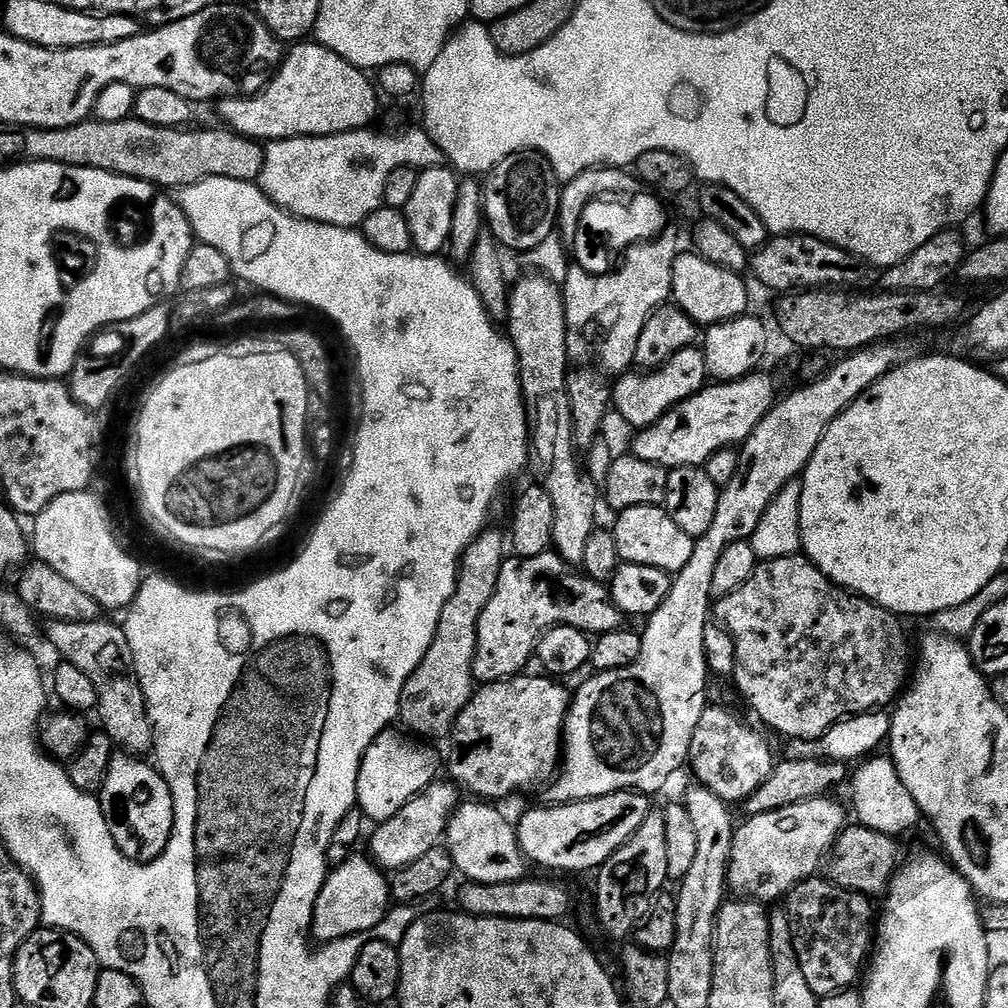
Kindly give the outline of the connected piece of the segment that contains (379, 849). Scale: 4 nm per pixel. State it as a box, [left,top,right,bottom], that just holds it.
[371,782,462,870]

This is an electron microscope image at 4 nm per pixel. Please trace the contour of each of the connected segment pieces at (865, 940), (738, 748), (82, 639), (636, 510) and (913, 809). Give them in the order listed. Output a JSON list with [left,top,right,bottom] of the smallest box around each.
[[786,878,874,998],[688,706,778,802],[47,618,154,754],[610,506,696,574],[851,754,921,838]]

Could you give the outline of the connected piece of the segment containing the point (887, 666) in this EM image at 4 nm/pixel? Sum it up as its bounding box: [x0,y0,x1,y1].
[714,554,910,742]

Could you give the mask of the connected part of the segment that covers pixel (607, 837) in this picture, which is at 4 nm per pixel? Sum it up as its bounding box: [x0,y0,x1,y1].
[515,792,650,872]

